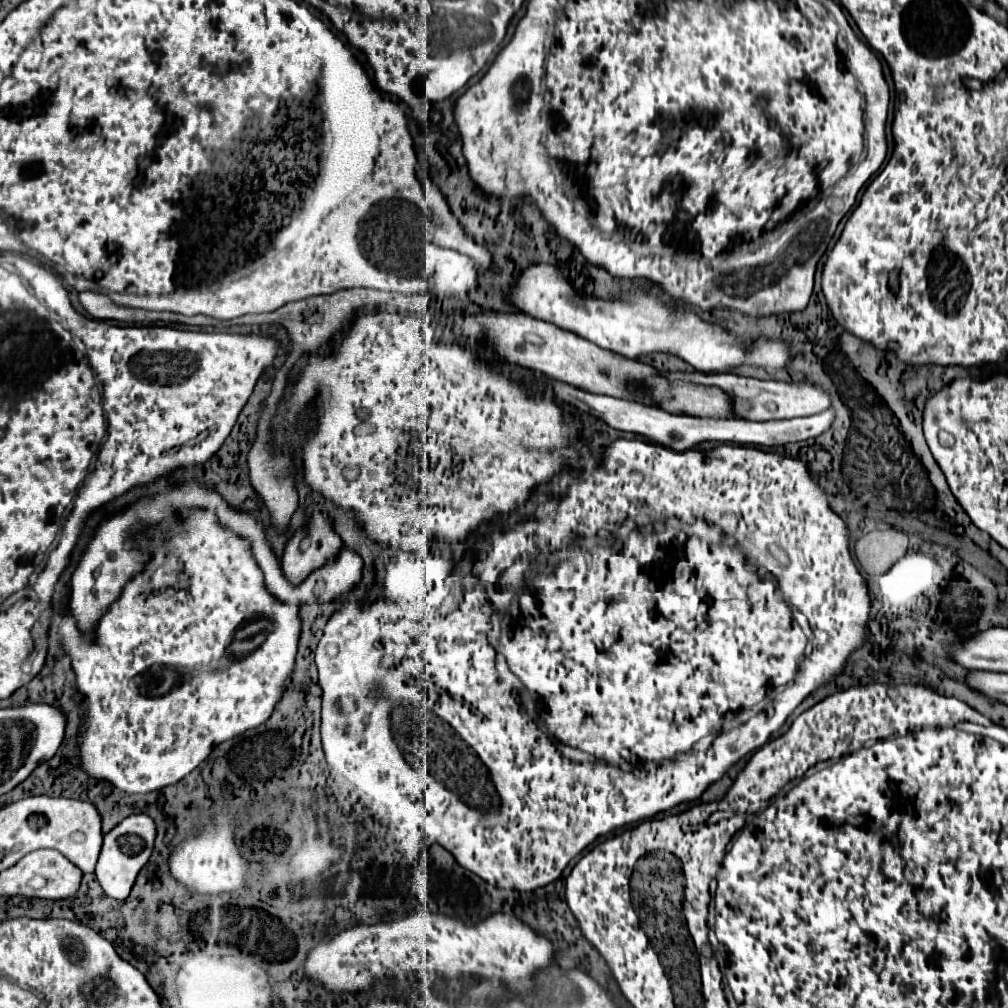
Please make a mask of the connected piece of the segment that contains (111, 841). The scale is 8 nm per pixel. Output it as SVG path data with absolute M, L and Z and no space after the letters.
M130 815L130 817L122 819L112 831L104 833L102 851L100 851L94 873L108 897L118 899L118 901L124 901L128 897L138 871L146 865L146 861L152 853L154 835L156 835L156 827L148 815Z

